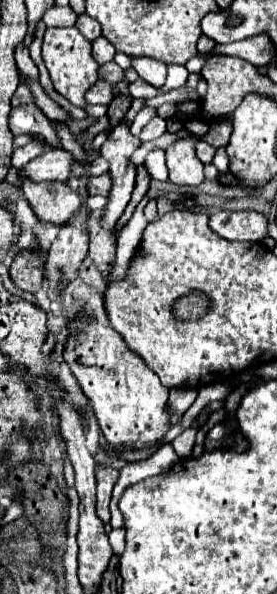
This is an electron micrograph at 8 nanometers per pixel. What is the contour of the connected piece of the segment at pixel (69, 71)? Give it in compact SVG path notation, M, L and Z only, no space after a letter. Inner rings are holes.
M47 27L45 37L43 37L43 61L49 69L53 87L57 93L61 93L65 99L69 99L73 105L85 109L85 91L95 85L97 81L97 63L91 57L91 41L87 41L77 27Z

